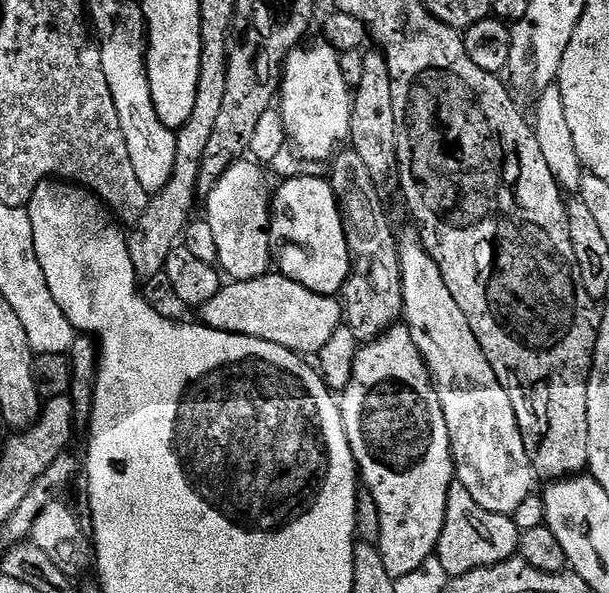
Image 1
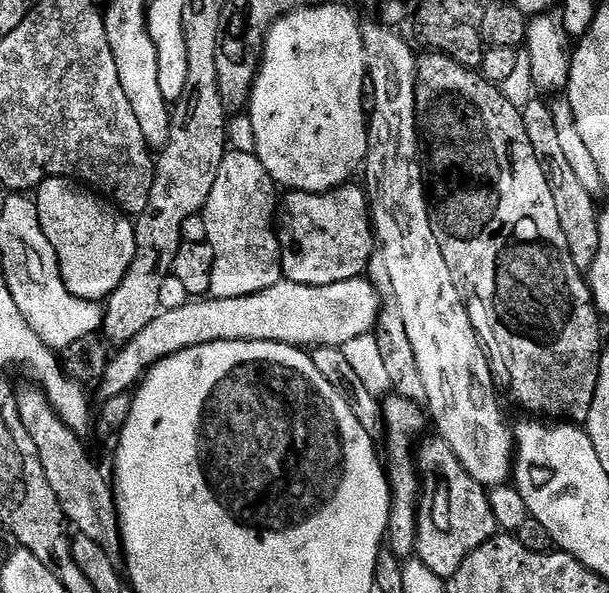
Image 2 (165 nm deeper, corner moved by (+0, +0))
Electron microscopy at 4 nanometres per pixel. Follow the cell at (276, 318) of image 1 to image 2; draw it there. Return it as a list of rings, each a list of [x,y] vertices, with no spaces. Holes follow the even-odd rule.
[[[357,278],[334,282],[330,286],[306,286],[281,279],[269,289],[248,297],[200,298],[186,306],[178,306],[178,310],[161,310],[154,322],[134,334],[134,338],[117,351],[120,353],[107,361],[108,384],[99,385],[99,399],[105,401],[114,394],[132,392],[148,369],[160,360],[210,342],[257,340],[290,344],[301,350],[343,348],[346,342],[369,335],[375,329],[380,308],[380,296],[375,287],[367,278]]]

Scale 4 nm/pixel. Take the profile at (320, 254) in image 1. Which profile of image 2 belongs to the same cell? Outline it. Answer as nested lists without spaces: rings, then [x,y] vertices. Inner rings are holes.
[[[349,182],[342,188],[336,188],[333,192],[294,192],[289,191],[288,196],[283,197],[282,207],[278,212],[278,235],[281,250],[281,266],[283,268],[283,279],[293,280],[295,284],[305,284],[306,286],[330,286],[334,282],[346,282],[363,277],[368,270],[368,264],[374,255],[374,229],[372,227],[372,217],[370,215],[370,200],[363,187],[355,188],[355,183]]]

